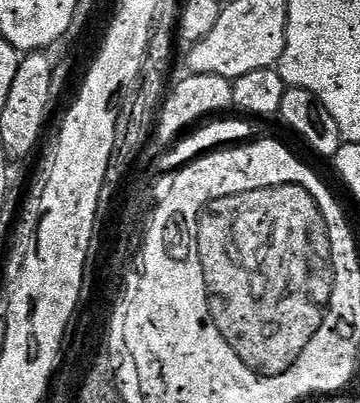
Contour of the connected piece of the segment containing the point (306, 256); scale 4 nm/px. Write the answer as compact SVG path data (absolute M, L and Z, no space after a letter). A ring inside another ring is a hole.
M285 184L283 186L267 186L265 188L265 196L267 198L249 198L249 202L241 210L231 212L227 216L227 226L223 228L225 232L221 232L221 236L217 232L213 244L197 244L199 246L199 262L203 266L203 278L209 291L209 314L212 316L219 334L223 334L224 339L231 338L231 336L227 337L227 332L223 330L223 326L219 326L221 322L235 322L233 324L233 332L235 334L239 332L239 326L245 326L245 346L241 346L241 350L239 348L233 349L235 354L239 354L242 362L253 372L256 372L258 376L263 376L263 370L273 370L273 368L265 368L265 364L275 364L275 362L277 364L286 364L286 366L283 366L283 372L286 372L292 365L292 362L287 360L287 354L289 356L293 354L296 360L303 354L304 348L311 342L311 338L315 338L315 334L325 322L325 314L329 311L329 303L333 293L333 257L329 250L329 227L326 221L323 221L321 226L315 224L313 226L315 230L311 234L311 228L309 228L307 218L303 216L303 212L301 212L301 220L299 220L299 206L295 206L295 190L303 190L303 186L291 184L291 190L285 190ZM277 354L285 354L285 358L283 358L285 362L277 360Z

